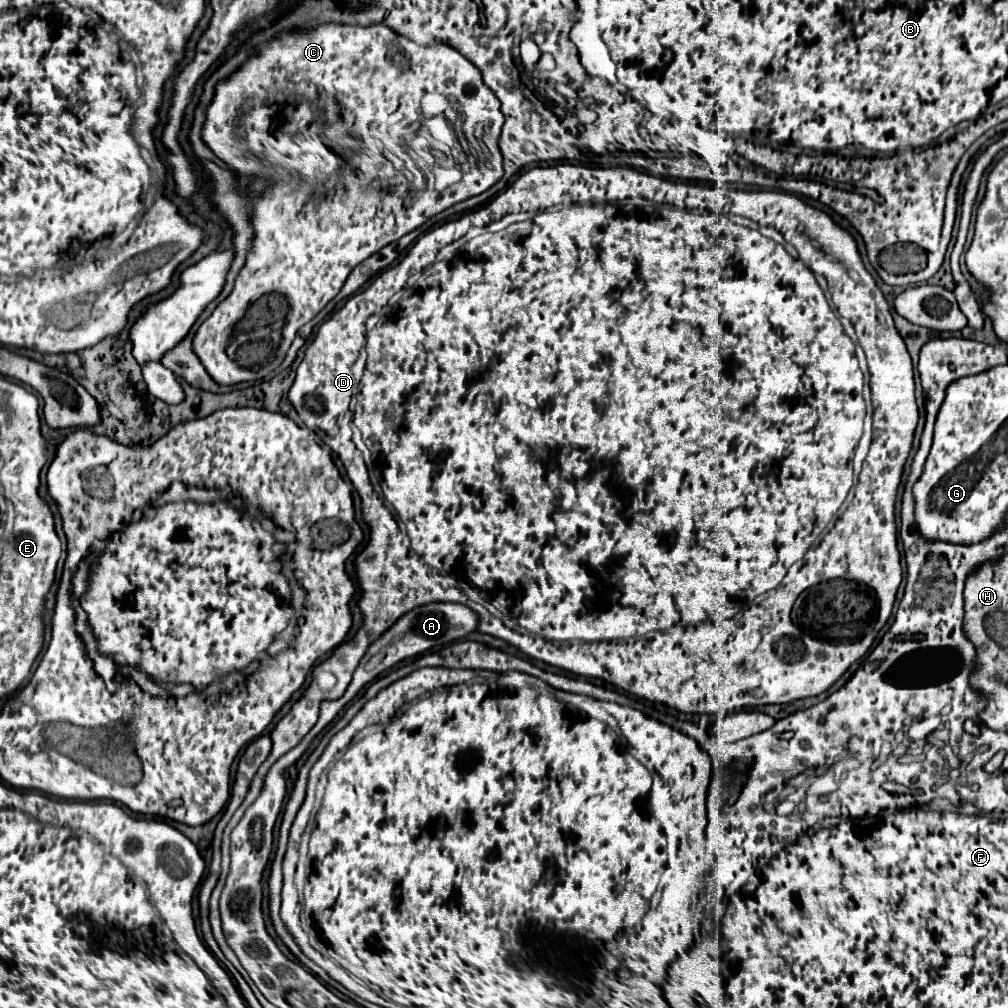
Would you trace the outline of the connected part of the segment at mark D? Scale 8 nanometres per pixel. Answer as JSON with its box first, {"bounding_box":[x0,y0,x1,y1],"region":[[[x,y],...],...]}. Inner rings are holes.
{"bounding_box":[228,164,918,828],"region":[[[556,164],[524,172],[510,188],[506,188],[486,206],[421,236],[400,264],[376,276],[370,286],[366,286],[360,294],[354,294],[320,326],[316,338],[306,348],[304,360],[300,362],[294,384],[288,392],[288,398],[302,422],[320,434],[322,442],[340,456],[346,474],[362,500],[364,522],[370,528],[370,536],[354,560],[354,574],[360,588],[358,608],[362,612],[362,626],[352,640],[340,644],[330,658],[316,666],[332,672],[338,678],[336,686],[330,692],[322,692],[312,674],[310,688],[306,688],[302,698],[274,726],[270,732],[272,752],[258,768],[242,806],[228,826],[232,828],[248,804],[256,800],[268,768],[282,754],[294,748],[316,724],[320,702],[336,700],[340,694],[344,694],[366,648],[404,612],[428,602],[464,604],[476,612],[480,632],[516,646],[530,658],[578,676],[602,678],[630,694],[652,702],[662,702],[685,714],[720,714],[734,712],[744,706],[786,704],[826,692],[850,668],[852,662],[870,650],[876,634],[892,612],[896,590],[902,582],[894,504],[904,462],[918,424],[914,390],[914,366],[910,354],[902,336],[894,328],[890,306],[884,300],[882,290],[862,264],[854,236],[838,226],[830,214],[810,206],[791,193],[674,182],[632,167],[592,168]],[[357,445],[366,445],[372,452],[374,464],[380,470],[384,498],[388,498],[388,502],[394,506],[396,514],[406,526],[406,532],[398,526],[394,514],[384,508],[378,494],[374,494],[368,467]],[[852,458],[856,492],[850,490]],[[454,572],[464,572],[466,576],[462,578],[468,586],[474,586],[474,590],[486,598],[486,602],[498,608],[504,616],[512,618],[518,628],[528,630],[528,634],[518,632],[514,626],[506,626],[504,620],[492,616],[492,612],[482,604],[470,600],[464,592],[464,584],[460,584],[460,574]],[[828,580],[840,580],[836,592],[826,592],[826,596],[836,598],[804,600],[802,616],[792,618],[792,624],[790,610],[798,596],[812,586],[826,584]],[[656,624],[672,626],[658,630]]]}

